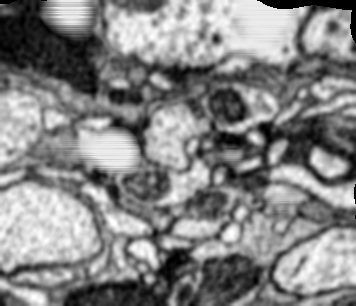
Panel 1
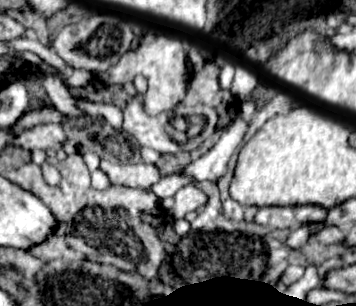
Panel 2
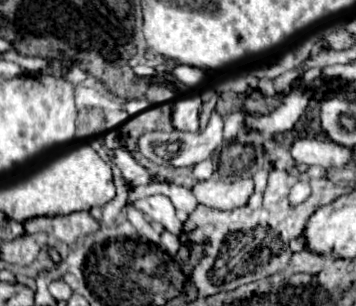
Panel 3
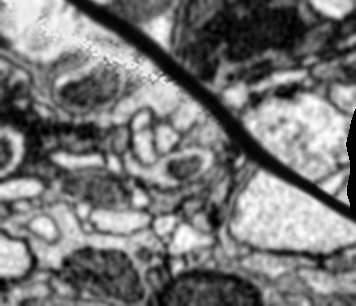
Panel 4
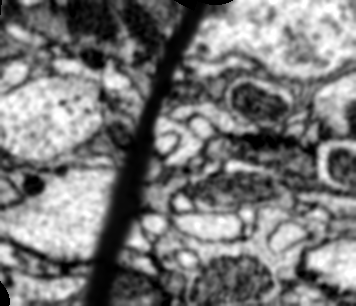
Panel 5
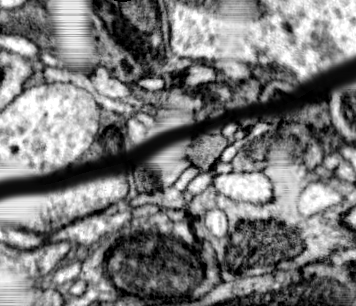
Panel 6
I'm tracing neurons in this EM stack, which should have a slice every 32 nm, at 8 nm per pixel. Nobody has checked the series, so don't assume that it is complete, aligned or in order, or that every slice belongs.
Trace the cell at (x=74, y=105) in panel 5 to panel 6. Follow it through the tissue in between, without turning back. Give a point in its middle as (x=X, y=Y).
(x=43, y=130)

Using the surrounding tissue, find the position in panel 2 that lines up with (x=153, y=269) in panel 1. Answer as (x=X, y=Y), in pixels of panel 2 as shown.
(x=179, y=217)

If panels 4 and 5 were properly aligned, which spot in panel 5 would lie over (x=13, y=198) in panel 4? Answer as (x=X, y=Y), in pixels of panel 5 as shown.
(x=321, y=207)

